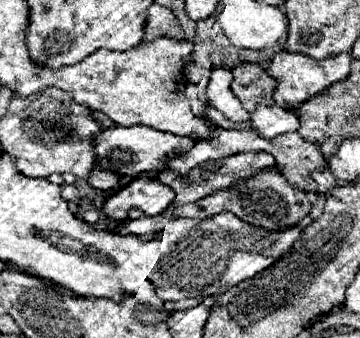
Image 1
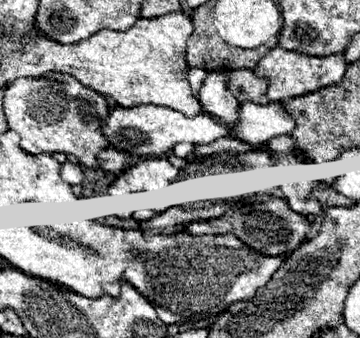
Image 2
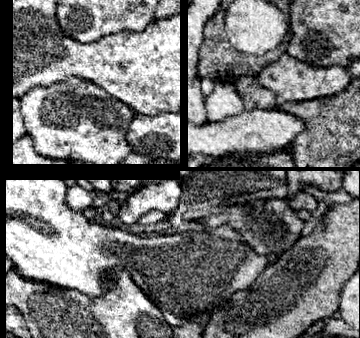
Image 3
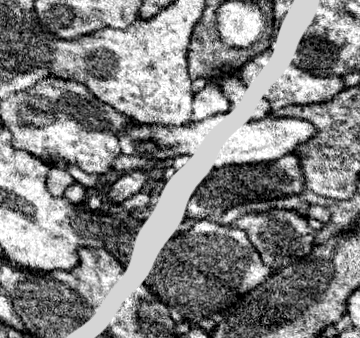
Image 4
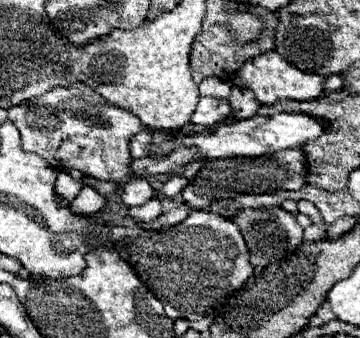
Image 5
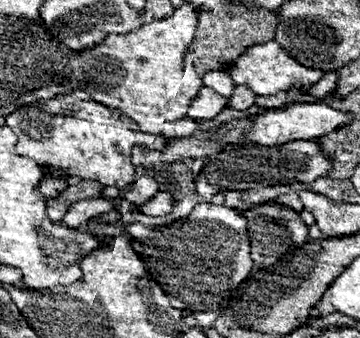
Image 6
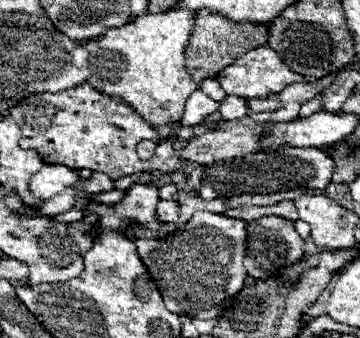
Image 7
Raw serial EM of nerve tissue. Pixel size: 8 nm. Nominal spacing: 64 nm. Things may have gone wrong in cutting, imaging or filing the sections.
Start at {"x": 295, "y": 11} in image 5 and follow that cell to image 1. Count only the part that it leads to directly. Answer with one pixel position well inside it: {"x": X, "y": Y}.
{"x": 329, "y": 10}

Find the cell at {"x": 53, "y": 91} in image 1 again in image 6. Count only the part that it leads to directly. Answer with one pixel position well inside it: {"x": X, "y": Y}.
{"x": 69, "y": 135}

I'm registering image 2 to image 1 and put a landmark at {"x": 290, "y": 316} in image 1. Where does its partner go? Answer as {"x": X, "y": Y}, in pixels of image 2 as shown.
{"x": 289, "y": 333}

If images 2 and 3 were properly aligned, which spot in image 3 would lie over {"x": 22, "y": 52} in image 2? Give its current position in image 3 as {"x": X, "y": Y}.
{"x": 36, "y": 54}

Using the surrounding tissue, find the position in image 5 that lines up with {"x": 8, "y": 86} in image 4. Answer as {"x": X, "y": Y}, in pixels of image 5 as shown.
{"x": 18, "y": 92}

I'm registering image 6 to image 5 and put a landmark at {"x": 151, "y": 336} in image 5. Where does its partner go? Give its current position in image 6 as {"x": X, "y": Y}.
{"x": 155, "y": 329}

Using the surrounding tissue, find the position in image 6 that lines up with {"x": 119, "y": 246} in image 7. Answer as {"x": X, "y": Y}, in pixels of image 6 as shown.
{"x": 123, "y": 239}

